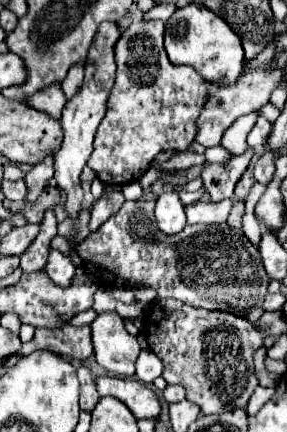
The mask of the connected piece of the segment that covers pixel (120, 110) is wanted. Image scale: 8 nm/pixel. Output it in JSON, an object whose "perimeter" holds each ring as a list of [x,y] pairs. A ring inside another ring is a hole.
{"perimeter":[[[138,21],[124,29],[122,37],[116,43],[116,85],[108,97],[108,111],[102,119],[96,139],[94,151],[90,155],[87,166],[94,169],[98,179],[106,185],[126,185],[138,181],[150,167],[150,161],[166,149],[186,151],[196,135],[196,117],[208,97],[206,81],[188,65],[172,65],[164,45],[164,23],[162,21]]]}

